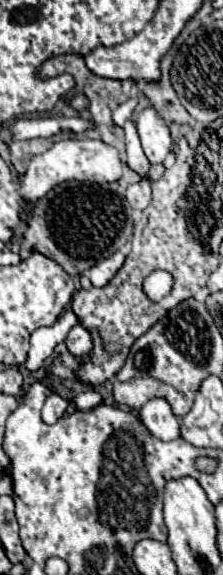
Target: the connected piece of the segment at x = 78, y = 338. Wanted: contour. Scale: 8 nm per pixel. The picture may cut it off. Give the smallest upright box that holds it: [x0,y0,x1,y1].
[66,324,92,358]

